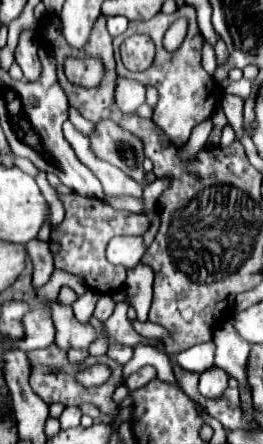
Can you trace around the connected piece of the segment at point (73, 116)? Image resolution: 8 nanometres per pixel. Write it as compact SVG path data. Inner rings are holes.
M71 108L71 112L69 112L69 120L73 122L73 126L81 132L81 134L85 134L85 136L89 136L94 130L94 124L85 118L81 118L79 116L79 112L75 110L75 108Z

